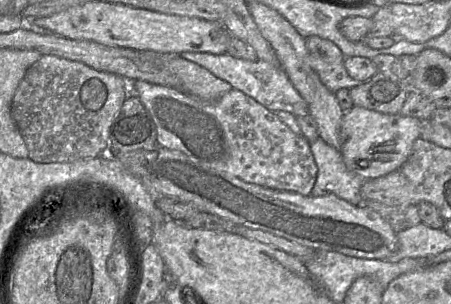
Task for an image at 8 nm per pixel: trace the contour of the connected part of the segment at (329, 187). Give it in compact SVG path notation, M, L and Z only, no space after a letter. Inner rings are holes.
M320 137L310 143L311 152L317 165L317 178L310 193L320 197L335 195L352 205L362 206L363 178L348 170L339 150L330 146Z

